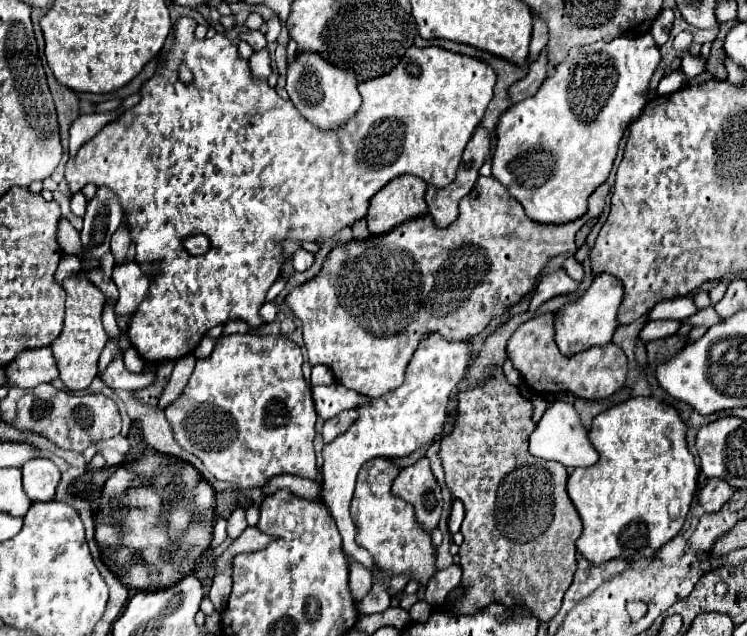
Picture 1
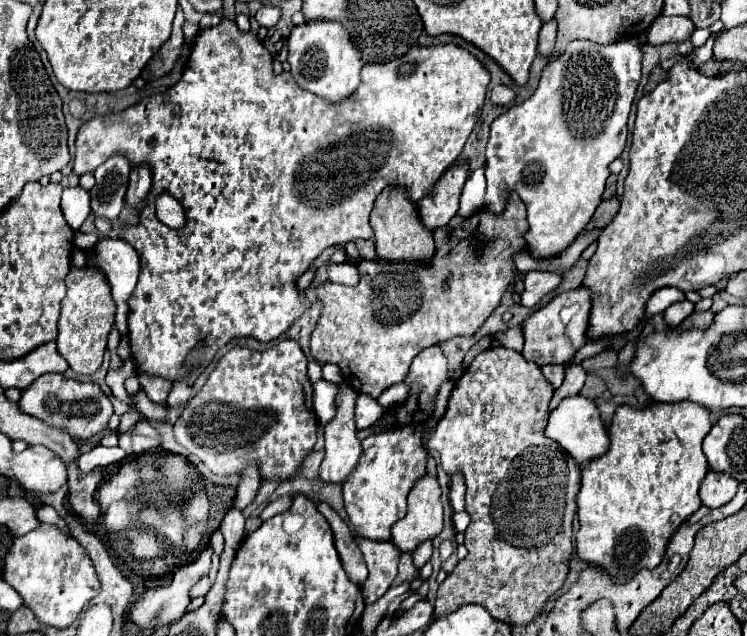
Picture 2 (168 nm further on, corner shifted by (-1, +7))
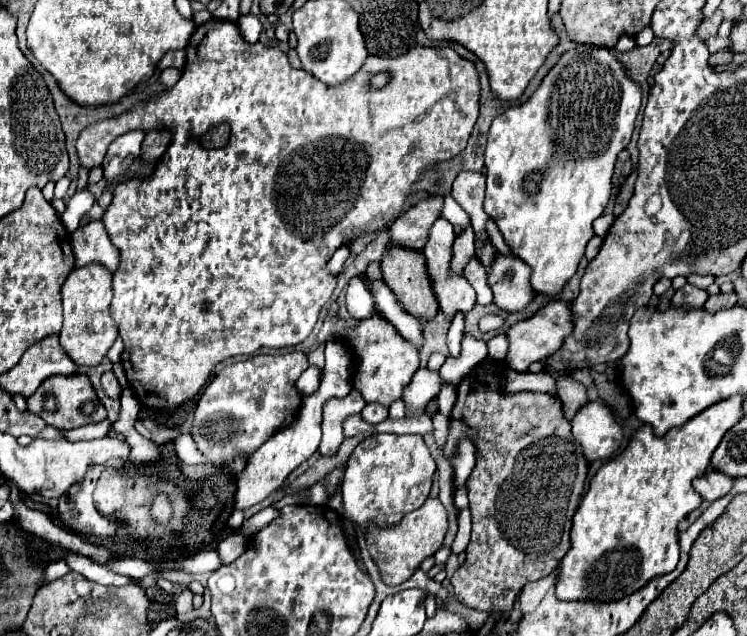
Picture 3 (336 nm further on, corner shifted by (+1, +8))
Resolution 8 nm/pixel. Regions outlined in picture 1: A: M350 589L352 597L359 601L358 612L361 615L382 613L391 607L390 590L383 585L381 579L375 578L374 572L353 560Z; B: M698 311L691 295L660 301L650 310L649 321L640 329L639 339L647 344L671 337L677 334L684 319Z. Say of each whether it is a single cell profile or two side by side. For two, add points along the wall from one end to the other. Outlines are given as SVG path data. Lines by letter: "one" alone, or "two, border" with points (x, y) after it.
A: two, border (374, 577), (370, 591), (358, 600)
B: two, border (649, 320), (670, 319), (681, 321)

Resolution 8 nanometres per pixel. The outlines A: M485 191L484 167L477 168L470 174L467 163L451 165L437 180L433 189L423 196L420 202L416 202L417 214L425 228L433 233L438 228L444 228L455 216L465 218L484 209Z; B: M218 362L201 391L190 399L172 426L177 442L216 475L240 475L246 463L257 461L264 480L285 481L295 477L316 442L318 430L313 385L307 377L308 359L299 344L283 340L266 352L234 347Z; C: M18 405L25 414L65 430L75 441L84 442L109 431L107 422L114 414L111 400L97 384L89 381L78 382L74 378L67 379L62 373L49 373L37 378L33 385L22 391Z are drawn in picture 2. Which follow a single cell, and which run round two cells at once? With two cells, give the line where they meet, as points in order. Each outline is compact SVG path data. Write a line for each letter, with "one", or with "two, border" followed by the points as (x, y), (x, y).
A: two, border (470, 174), (464, 181), (456, 215)
B: one
C: one

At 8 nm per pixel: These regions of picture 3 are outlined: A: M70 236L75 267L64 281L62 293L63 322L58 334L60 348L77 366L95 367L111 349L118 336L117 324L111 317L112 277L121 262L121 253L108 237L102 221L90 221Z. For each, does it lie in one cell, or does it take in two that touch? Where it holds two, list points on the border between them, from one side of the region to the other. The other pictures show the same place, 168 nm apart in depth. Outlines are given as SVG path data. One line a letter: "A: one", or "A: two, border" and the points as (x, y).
A: two, border (75, 266), (96, 262), (102, 264), (111, 274)

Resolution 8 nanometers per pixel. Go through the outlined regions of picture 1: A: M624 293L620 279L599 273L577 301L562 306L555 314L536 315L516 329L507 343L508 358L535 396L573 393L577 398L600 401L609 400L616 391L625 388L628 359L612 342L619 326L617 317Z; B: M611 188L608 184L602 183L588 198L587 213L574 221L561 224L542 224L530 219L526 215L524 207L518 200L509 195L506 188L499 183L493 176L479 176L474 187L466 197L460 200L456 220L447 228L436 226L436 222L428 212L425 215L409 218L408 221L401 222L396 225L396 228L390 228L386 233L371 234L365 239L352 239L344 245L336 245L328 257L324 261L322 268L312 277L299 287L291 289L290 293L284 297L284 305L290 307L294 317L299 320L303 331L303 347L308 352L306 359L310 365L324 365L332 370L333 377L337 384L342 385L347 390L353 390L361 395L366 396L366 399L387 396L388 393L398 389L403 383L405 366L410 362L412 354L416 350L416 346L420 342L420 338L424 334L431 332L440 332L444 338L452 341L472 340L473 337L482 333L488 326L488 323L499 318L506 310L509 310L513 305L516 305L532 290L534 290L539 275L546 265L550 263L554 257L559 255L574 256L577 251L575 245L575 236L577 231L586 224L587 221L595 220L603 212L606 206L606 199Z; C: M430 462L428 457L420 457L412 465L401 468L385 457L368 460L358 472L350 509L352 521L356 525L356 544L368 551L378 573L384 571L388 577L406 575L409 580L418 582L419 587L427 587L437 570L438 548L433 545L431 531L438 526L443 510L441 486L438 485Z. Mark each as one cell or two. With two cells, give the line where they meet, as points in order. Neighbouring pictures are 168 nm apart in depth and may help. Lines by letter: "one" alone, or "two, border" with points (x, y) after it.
A: two, border (555, 313), (554, 340), (557, 347), (564, 354), (570, 355), (591, 346), (611, 342)
B: one
C: two, border (400, 467), (390, 484), (390, 491), (413, 507), (415, 518), (430, 532)

